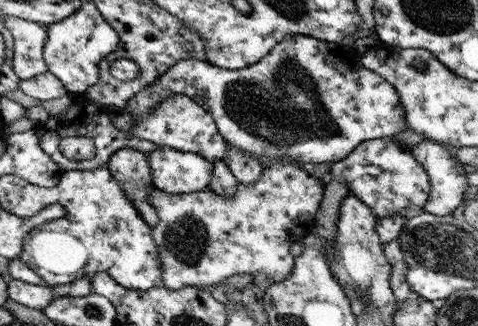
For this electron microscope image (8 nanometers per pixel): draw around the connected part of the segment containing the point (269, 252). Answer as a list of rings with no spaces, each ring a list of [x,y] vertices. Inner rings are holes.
[[[280,160],[279,163],[272,163],[268,165],[263,171],[261,178],[252,184],[240,184],[237,185],[236,194],[232,196],[218,195],[217,192],[211,189],[204,189],[198,192],[192,192],[189,194],[174,194],[165,192],[152,186],[150,188],[150,196],[148,201],[156,207],[156,213],[158,213],[158,224],[152,228],[154,243],[161,251],[162,268],[164,271],[164,285],[170,289],[182,289],[186,286],[194,286],[202,289],[206,289],[206,286],[214,286],[218,283],[224,282],[224,280],[237,276],[238,274],[250,274],[250,273],[266,273],[266,277],[270,277],[271,281],[284,281],[288,277],[289,273],[292,273],[296,258],[290,254],[290,247],[296,242],[300,242],[302,237],[306,237],[308,233],[312,232],[315,218],[317,217],[317,211],[321,207],[321,202],[324,201],[325,186],[316,177],[312,177],[310,173],[303,171],[303,165]]]

